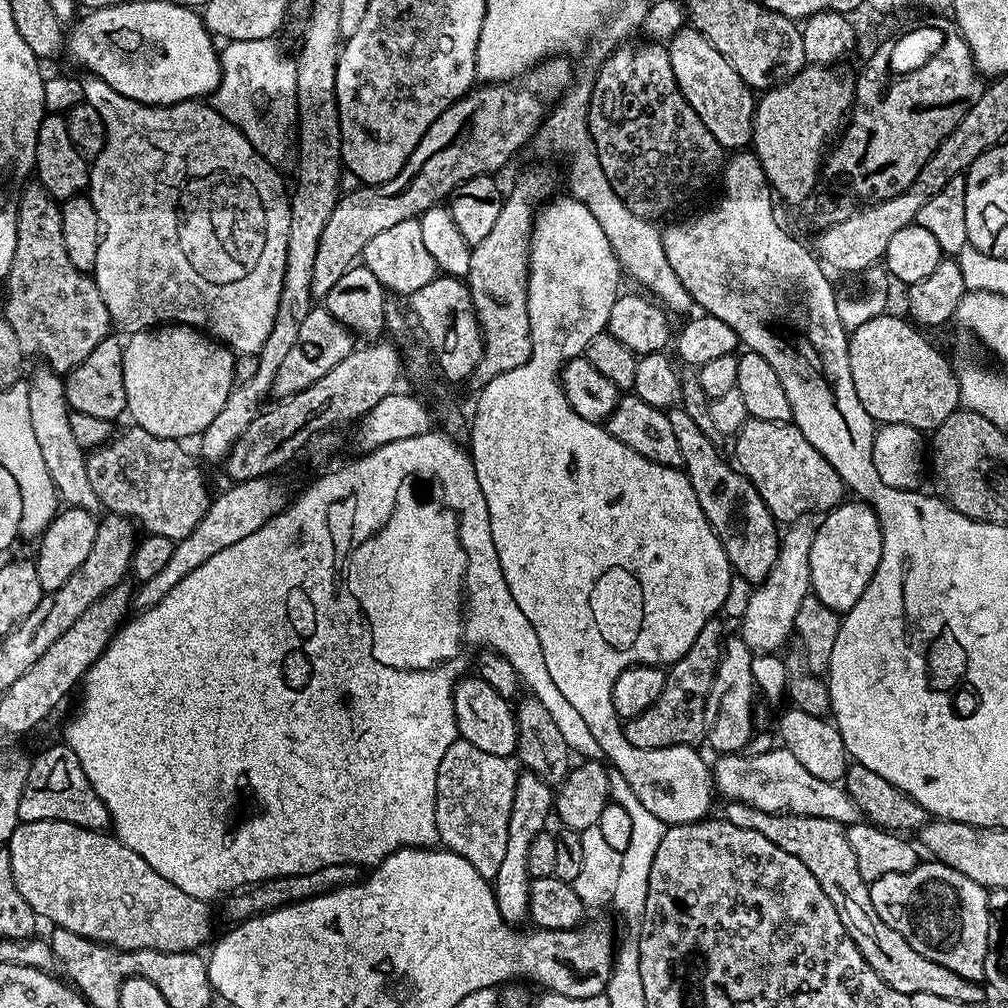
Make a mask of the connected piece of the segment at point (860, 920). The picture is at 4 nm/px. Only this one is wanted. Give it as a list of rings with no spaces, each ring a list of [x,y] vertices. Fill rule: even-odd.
[[[735,802],[727,807],[722,812],[723,819],[770,838],[774,846],[786,850],[786,854],[794,854],[794,858],[798,858],[802,866],[814,874],[818,886],[822,886],[826,898],[830,898],[834,910],[838,910],[842,926],[846,926],[866,962],[870,962],[872,969],[891,988],[910,997],[914,994],[938,994],[938,998],[954,998],[954,1002],[970,1002],[973,1006],[980,1006],[985,989],[977,981],[962,978],[962,974],[954,974],[954,970],[946,970],[946,966],[938,966],[938,962],[930,962],[930,958],[922,958],[922,954],[918,954],[918,950],[914,950],[914,946],[910,946],[910,942],[906,942],[898,930],[890,930],[890,926],[878,918],[878,910],[874,910],[874,902],[870,902],[869,881],[858,874],[858,862],[854,858],[854,850],[850,850],[845,825],[826,818],[763,812]]]

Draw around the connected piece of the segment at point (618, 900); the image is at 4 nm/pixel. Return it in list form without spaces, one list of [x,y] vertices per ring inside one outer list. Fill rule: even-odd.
[[[610,775],[610,790],[611,799],[618,806],[624,807],[626,814],[630,814],[630,823],[634,829],[630,834],[630,846],[626,846],[626,850],[621,853],[619,881],[616,883],[610,908],[620,915],[620,920],[626,927],[636,930],[639,929],[640,919],[644,917],[646,910],[646,890],[650,890],[650,862],[654,862],[654,854],[658,851],[658,842],[662,842],[666,825],[654,818],[650,810],[646,810],[638,794],[630,790],[630,782],[626,782],[626,778]]]

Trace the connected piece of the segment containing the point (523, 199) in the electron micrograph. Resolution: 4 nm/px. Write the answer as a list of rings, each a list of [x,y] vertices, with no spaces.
[[[528,172],[504,198],[502,214],[490,234],[471,245],[470,270],[466,283],[470,290],[480,333],[484,335],[482,358],[474,373],[477,385],[489,384],[498,374],[522,366],[532,353],[530,310],[528,309],[528,250],[532,239],[534,210],[553,195],[548,172]]]

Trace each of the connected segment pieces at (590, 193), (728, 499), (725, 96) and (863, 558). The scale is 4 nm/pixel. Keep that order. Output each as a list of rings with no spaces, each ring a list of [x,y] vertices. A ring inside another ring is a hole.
[[[573,83],[570,90],[556,101],[554,107],[547,113],[546,119],[540,125],[539,132],[534,137],[534,148],[540,152],[553,152],[556,156],[568,156],[568,188],[572,199],[582,202],[590,214],[602,226],[606,238],[618,258],[625,273],[628,272],[641,284],[641,289],[647,290],[665,309],[676,312],[693,311],[692,296],[678,282],[678,274],[674,274],[674,266],[670,266],[670,258],[666,258],[666,250],[662,246],[662,232],[655,223],[642,219],[634,210],[630,210],[614,194],[614,186],[610,186],[610,178],[602,170],[602,162],[598,162],[596,147],[588,129],[588,107],[592,97],[592,84]]]
[[[683,406],[667,409],[667,414],[670,418],[670,426],[674,429],[674,435],[678,441],[678,451],[682,454],[682,470],[687,474],[690,486],[694,486],[694,494],[698,494],[698,506],[702,506],[710,526],[716,531],[716,537],[720,539],[726,550],[726,558],[732,564],[733,573],[739,579],[741,576],[742,579],[749,580],[749,585],[760,584],[770,574],[780,553],[782,536],[779,531],[776,533],[778,521],[770,514],[766,502],[762,502],[758,490],[754,490],[754,486],[744,477],[744,473],[733,467],[729,461],[728,465],[720,457],[721,449],[712,444],[710,438],[706,438],[706,434],[702,434],[702,430],[698,430],[698,426],[694,426],[690,414],[686,414]]]
[[[685,26],[678,29],[672,39],[667,41],[666,47],[670,66],[674,70],[674,78],[682,90],[686,102],[690,102],[694,114],[698,114],[698,118],[702,118],[706,130],[710,130],[710,134],[714,134],[720,147],[725,150],[747,149],[752,143],[752,119],[756,116],[753,89],[744,84],[742,78],[738,78],[734,66],[730,66],[730,62],[726,62],[726,58],[722,58],[722,54],[718,54],[718,50],[714,50],[712,43],[696,28]]]
[[[855,498],[839,504],[821,520],[824,521],[819,521],[814,542],[810,548],[811,591],[822,602],[826,602],[826,606],[843,614],[850,611],[854,602],[858,602],[858,598],[862,598],[862,590],[866,590],[870,578],[874,578],[874,570],[878,570],[878,562],[882,558],[882,530],[872,506]]]

